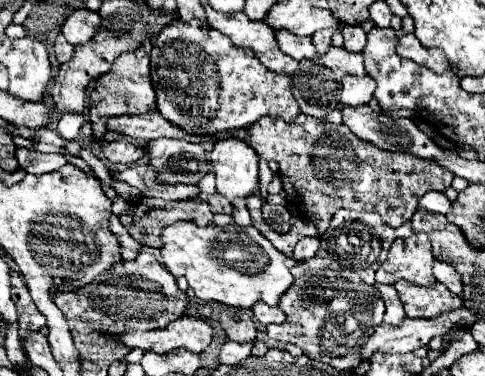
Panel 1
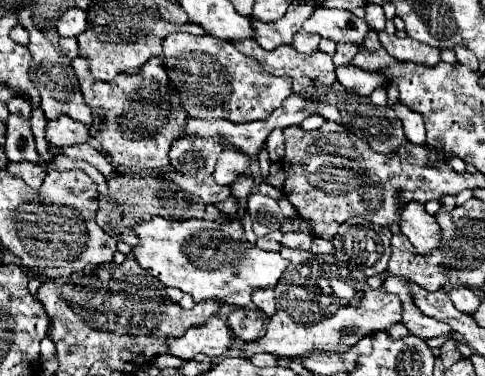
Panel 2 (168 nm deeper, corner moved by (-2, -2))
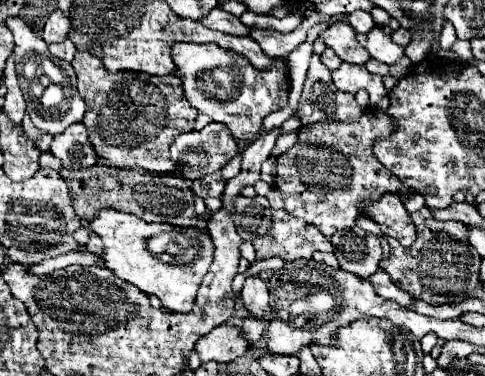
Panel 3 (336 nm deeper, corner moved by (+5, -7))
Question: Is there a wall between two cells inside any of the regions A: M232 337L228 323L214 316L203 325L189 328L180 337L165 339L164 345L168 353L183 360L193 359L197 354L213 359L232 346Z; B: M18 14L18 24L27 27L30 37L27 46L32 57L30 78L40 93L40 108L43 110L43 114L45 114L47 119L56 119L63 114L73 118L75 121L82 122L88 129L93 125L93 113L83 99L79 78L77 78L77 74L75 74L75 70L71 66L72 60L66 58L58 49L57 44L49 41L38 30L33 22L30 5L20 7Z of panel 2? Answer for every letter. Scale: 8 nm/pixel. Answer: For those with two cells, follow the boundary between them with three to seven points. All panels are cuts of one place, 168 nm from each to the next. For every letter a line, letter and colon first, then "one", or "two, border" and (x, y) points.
A: one
B: one

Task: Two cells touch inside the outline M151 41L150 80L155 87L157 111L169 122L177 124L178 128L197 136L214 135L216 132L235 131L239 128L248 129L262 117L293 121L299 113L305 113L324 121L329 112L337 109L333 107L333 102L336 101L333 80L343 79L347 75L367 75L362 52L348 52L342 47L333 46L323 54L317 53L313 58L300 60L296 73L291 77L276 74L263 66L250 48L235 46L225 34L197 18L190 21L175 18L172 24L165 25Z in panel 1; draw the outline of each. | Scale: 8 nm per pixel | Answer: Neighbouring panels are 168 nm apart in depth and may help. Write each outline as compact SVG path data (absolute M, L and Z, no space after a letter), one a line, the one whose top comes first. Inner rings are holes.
M175 18L151 41L150 80L155 87L157 111L182 130L197 136L214 135L216 132L248 129L262 117L293 121L300 113L292 93L291 77L271 72L250 48L235 46L229 37L200 19L183 21Z
M331 46L329 51L323 54L317 53L313 58L300 60L296 73L291 76L292 93L297 99L300 113L324 121L329 112L337 109L333 107L333 102L336 101L336 96L333 95L333 80L343 79L343 76L347 75L358 77L367 75L362 52L348 52L342 47Z

